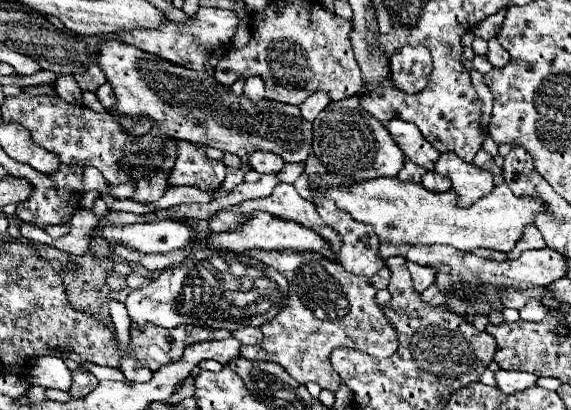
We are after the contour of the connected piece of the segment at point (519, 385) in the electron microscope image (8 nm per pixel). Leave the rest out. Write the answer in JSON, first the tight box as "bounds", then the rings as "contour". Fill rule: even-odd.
{"bounds":[496,371,536,393],"contour":[[[496,371],[496,383],[498,383],[498,389],[502,393],[516,393],[516,391],[524,391],[528,387],[532,387],[536,383],[536,375],[532,373],[524,373],[524,371]]]}

